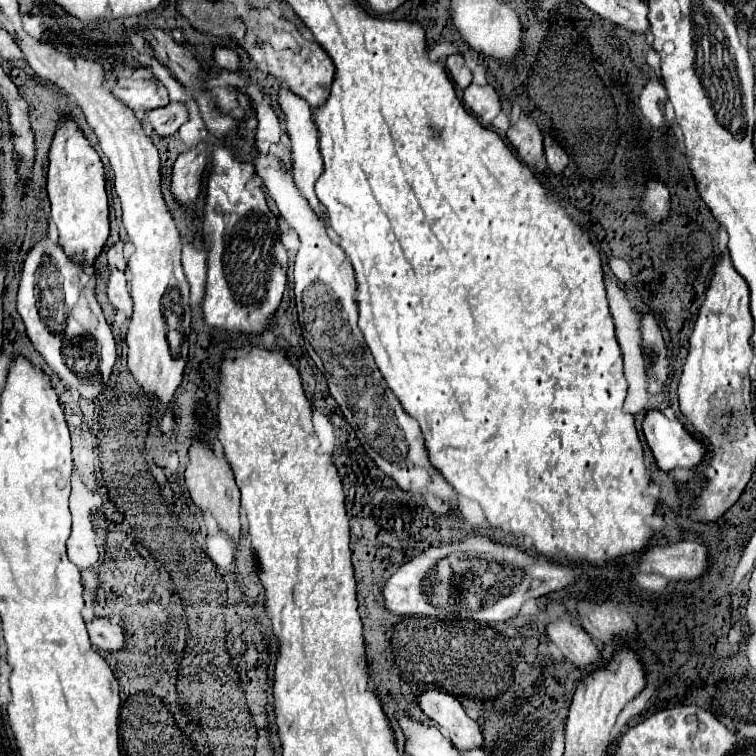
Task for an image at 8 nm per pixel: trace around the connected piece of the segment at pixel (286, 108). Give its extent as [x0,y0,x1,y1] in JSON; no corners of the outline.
[277,85,327,221]

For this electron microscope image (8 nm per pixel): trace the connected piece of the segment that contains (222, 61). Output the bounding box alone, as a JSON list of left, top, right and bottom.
[213,45,241,71]

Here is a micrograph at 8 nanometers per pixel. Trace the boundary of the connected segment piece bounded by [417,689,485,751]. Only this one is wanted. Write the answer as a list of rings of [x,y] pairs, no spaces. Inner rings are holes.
[[[433,689],[421,693],[417,701],[423,713],[441,727],[441,731],[453,741],[457,749],[483,749],[485,737],[481,725],[463,711],[461,703],[453,695]]]

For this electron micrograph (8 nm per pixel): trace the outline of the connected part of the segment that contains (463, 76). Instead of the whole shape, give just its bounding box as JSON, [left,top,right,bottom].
[447,53,471,89]

